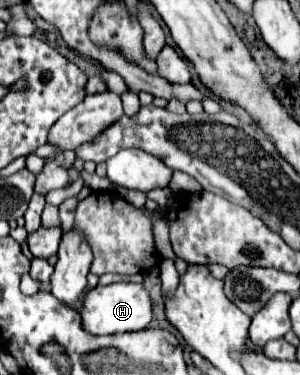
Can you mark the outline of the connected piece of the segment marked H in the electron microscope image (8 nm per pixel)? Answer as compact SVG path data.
M116 282L110 286L96 286L86 294L82 324L90 334L118 334L118 332L136 332L148 328L152 322L152 300L144 284L134 282Z

